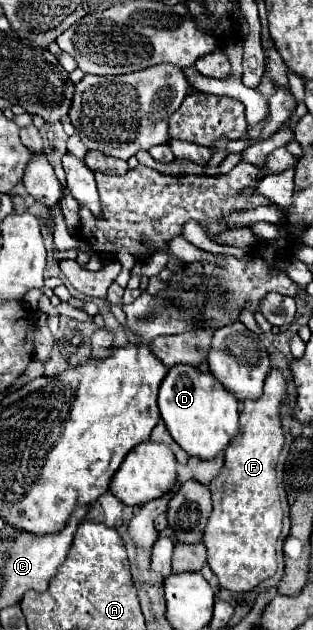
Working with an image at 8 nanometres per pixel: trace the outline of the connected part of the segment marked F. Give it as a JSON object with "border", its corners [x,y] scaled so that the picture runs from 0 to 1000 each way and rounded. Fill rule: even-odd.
{"border":[[[866,587],[847,600],[840,625],[770,641],[764,686],[719,714],[706,752],[668,765],[681,813],[642,860],[661,870],[661,895],[700,917],[700,927],[744,940],[796,940],[885,905],[879,863],[898,848],[904,810],[879,765],[879,737],[911,702],[891,663],[904,632],[911,600],[891,587]]]}

